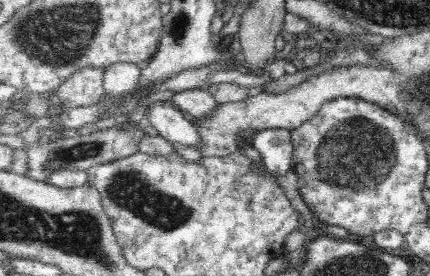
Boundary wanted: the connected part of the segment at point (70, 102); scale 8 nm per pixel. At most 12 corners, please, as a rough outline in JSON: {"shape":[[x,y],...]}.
{"shape":[[82,68],[56,92],[63,110],[93,105],[105,92],[103,68]]}

